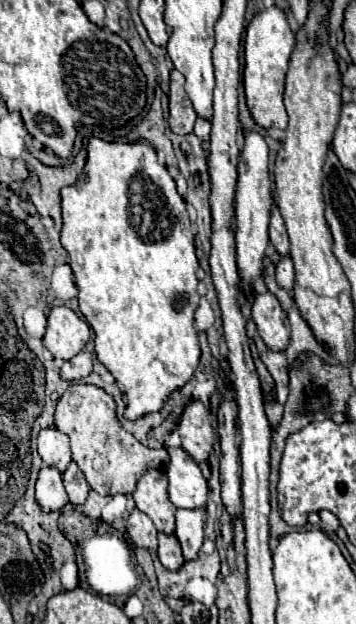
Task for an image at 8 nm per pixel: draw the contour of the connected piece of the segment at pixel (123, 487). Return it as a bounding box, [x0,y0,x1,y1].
[55,382,167,496]

